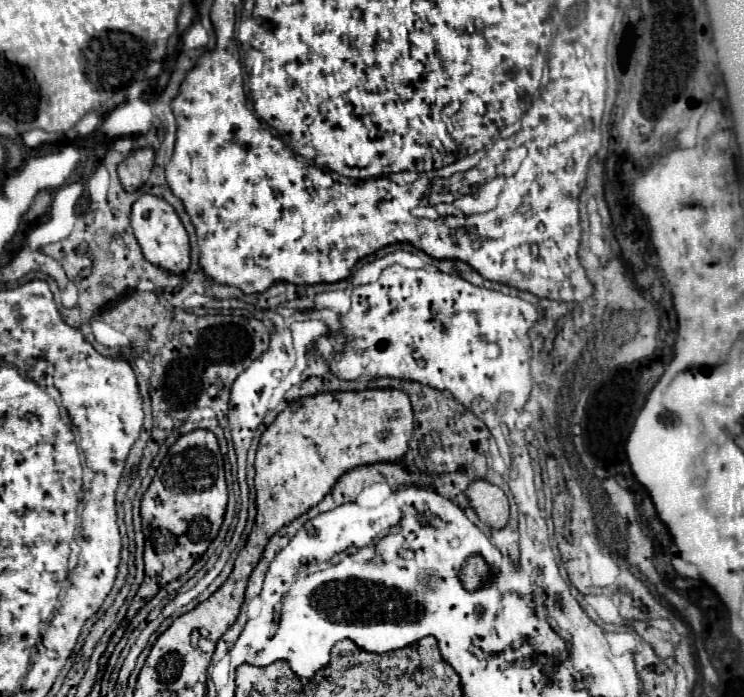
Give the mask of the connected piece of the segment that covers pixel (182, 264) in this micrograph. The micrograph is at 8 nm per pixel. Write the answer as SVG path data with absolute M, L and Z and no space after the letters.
M155 195L139 197L133 205L131 225L133 225L135 239L149 263L157 265L159 269L163 269L167 273L175 273L175 275L181 275L189 269L189 265L191 265L189 237L187 237L183 223L179 221L175 209L167 201L163 201L161 197L155 197Z

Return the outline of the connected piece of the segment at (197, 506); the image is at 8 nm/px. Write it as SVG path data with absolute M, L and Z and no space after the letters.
M195 429L191 433L181 435L175 445L169 449L161 465L157 467L157 473L145 491L141 499L141 519L143 519L143 535L145 535L145 579L129 605L129 613L135 615L135 609L139 605L145 605L155 597L155 593L167 585L167 581L175 581L179 573L187 573L191 569L191 561L199 559L199 553L207 549L211 543L211 537L219 531L219 525L223 523L227 507L227 485L225 485L225 473L223 473L223 457L217 445L217 439L207 429Z

